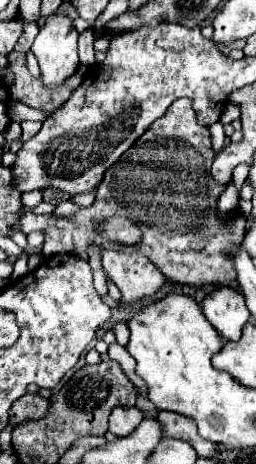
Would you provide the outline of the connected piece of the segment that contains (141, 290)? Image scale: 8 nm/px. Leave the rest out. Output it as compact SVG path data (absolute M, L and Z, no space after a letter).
M108 250L102 254L102 268L122 292L122 304L134 306L146 296L156 294L166 278L144 254L124 254Z

